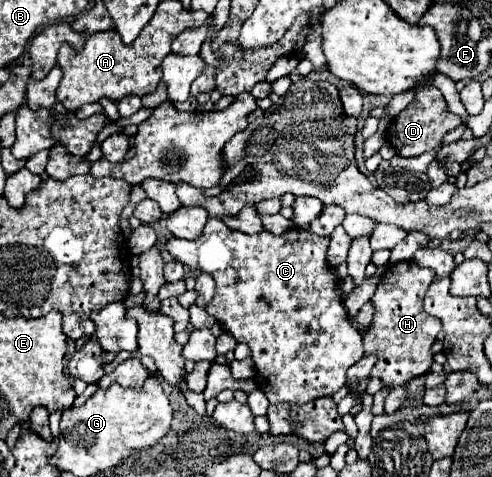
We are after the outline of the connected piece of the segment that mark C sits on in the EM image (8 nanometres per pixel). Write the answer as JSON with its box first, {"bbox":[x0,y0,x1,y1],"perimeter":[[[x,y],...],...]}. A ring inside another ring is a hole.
{"bbox":[166,219,364,405],"perimeter":[[[210,219],[198,241],[178,237],[170,237],[166,241],[166,251],[176,261],[194,271],[208,273],[216,281],[216,295],[206,311],[216,317],[238,343],[246,343],[250,347],[250,355],[256,365],[254,379],[270,403],[302,405],[316,397],[336,393],[346,385],[346,371],[364,355],[362,337],[352,327],[342,305],[340,283],[326,261],[326,249],[326,237],[318,237],[304,229],[290,229],[278,237],[268,231],[246,235],[228,229],[220,219]]]}

